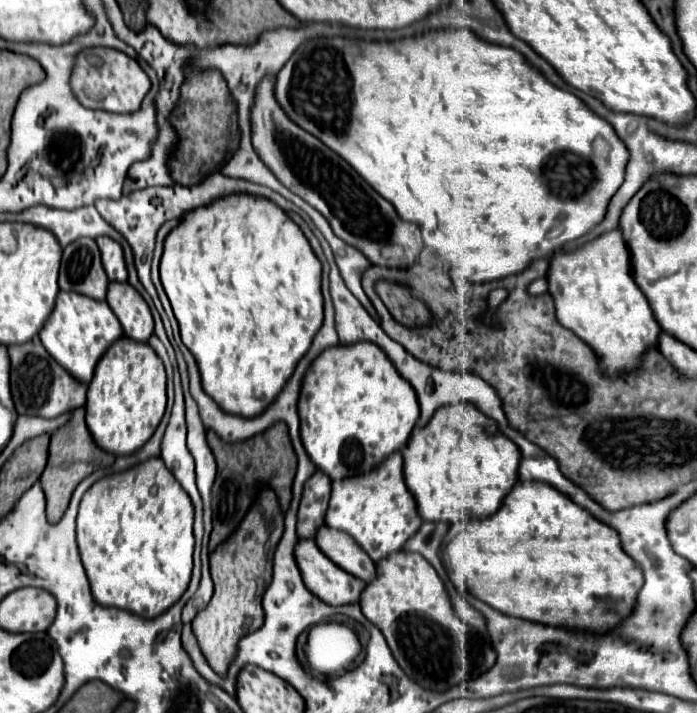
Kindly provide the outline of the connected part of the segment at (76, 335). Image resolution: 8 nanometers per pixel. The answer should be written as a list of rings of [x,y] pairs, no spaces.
[[[61,291],[57,295],[57,305],[49,319],[45,321],[43,329],[39,331],[41,343],[47,349],[47,353],[79,383],[87,385],[93,379],[95,365],[103,357],[103,353],[123,337],[121,325],[109,305],[105,301],[95,301],[89,297],[83,297],[79,293],[67,293]]]

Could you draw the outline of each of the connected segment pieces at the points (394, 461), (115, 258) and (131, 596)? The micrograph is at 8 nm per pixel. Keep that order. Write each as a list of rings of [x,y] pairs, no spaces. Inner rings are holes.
[[[393,453],[385,459],[385,463],[379,469],[367,475],[343,479],[339,483],[335,481],[325,517],[327,527],[351,535],[375,563],[401,551],[403,545],[417,533],[417,529],[423,523],[423,519],[417,513],[415,499],[403,481],[401,453]]]
[[[99,237],[95,241],[97,241],[99,249],[101,249],[103,267],[105,267],[105,273],[109,277],[109,281],[125,283],[127,281],[127,267],[125,267],[121,245],[117,241],[113,241],[111,237]]]
[[[155,457],[129,471],[103,477],[81,499],[77,515],[77,545],[91,595],[103,607],[131,611],[155,619],[173,607],[187,591],[193,569],[193,505],[165,463]]]

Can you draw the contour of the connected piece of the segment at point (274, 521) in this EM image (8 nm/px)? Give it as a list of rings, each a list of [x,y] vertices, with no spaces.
[[[263,489],[241,521],[233,537],[229,537],[211,555],[211,577],[215,583],[213,597],[205,611],[199,611],[193,621],[193,631],[201,653],[209,667],[225,677],[229,663],[235,659],[237,645],[243,635],[257,631],[263,625],[261,597],[271,583],[273,573],[273,553],[283,535],[283,513],[279,501],[271,489]]]

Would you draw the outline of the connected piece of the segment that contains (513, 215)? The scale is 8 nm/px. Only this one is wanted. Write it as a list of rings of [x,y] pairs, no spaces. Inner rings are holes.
[[[467,29],[433,31],[395,43],[361,41],[357,43],[357,49],[355,41],[347,39],[307,41],[279,71],[275,81],[275,99],[279,101],[287,117],[291,117],[291,121],[295,121],[301,129],[307,129],[307,133],[319,137],[319,141],[323,141],[331,151],[339,153],[339,157],[343,157],[353,169],[357,169],[357,173],[379,195],[389,199],[401,219],[419,227],[423,243],[449,263],[447,273],[453,281],[461,277],[471,283],[489,283],[523,273],[535,259],[551,257],[557,249],[563,249],[565,245],[593,231],[593,227],[599,225],[607,215],[607,205],[623,183],[623,173],[629,161],[627,147],[617,137],[613,127],[605,119],[595,115],[579,97],[551,85],[537,69],[531,69],[531,65],[515,49],[487,43]]]

